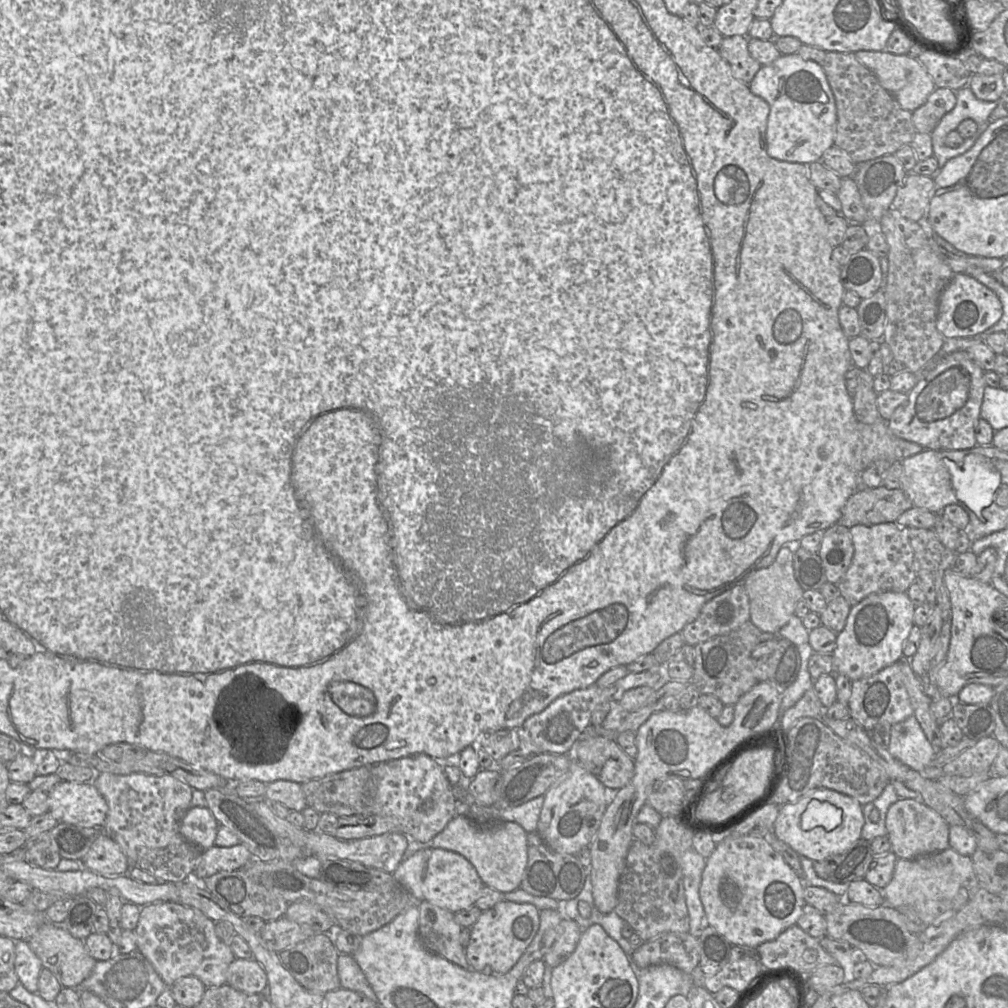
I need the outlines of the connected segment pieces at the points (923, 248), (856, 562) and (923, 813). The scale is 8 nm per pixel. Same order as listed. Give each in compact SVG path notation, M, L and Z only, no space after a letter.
M892 207L882 216L879 230L889 246L883 341L891 349L894 360L904 364L909 372L920 375L944 344L945 338L937 329L939 302L954 272L930 245L933 230L928 218L915 222Z
M889 522L872 526L856 525L849 530L854 554L848 570L835 584L849 605L852 607L873 593L907 592L910 585L916 581L909 527Z
M899 799L889 807L885 825L891 851L898 858L911 860L919 856L941 852L950 847L950 825L922 801Z

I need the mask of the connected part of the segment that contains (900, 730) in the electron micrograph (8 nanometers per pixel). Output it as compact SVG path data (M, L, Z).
M914 715L891 726L887 750L894 758L927 779L938 780L944 775L941 767L930 766L937 750L927 739Z

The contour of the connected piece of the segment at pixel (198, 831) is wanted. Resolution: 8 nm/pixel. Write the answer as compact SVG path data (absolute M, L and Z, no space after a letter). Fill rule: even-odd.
M190 807L180 823L180 835L207 850L215 845L219 824L207 807Z

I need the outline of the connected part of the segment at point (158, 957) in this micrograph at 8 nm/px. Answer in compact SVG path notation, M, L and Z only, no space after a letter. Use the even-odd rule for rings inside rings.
M154 902L140 908L136 929L137 950L152 964L155 971L171 987L186 976L197 977L206 988L227 982L227 971L236 958L230 943L224 943L215 933L215 922L199 910L178 902Z

